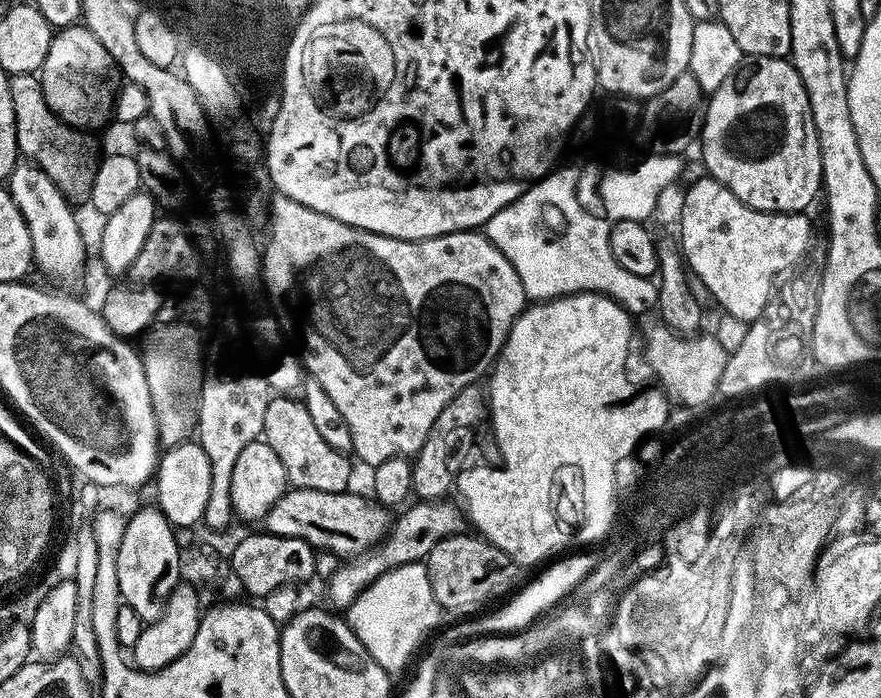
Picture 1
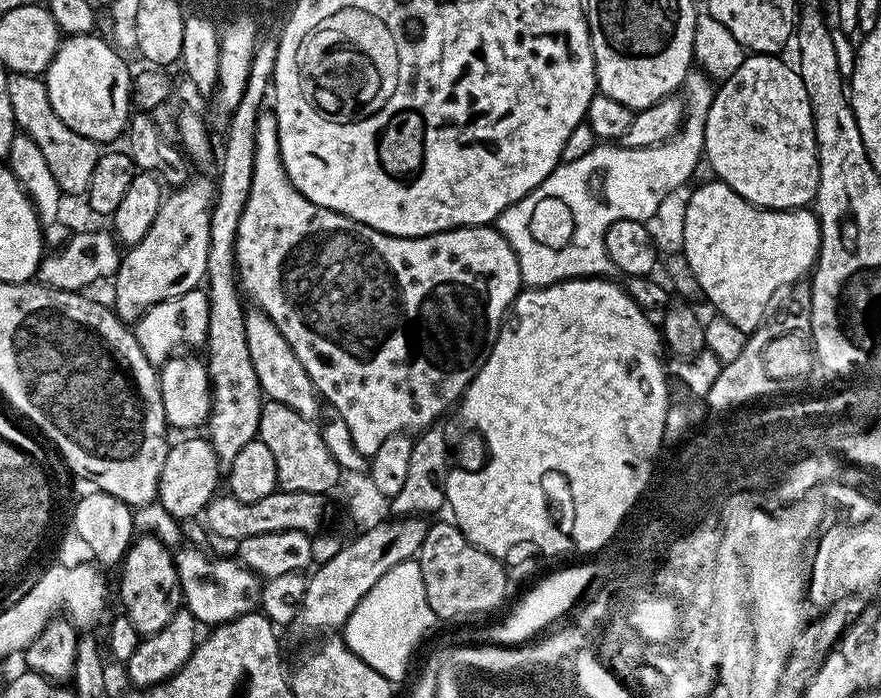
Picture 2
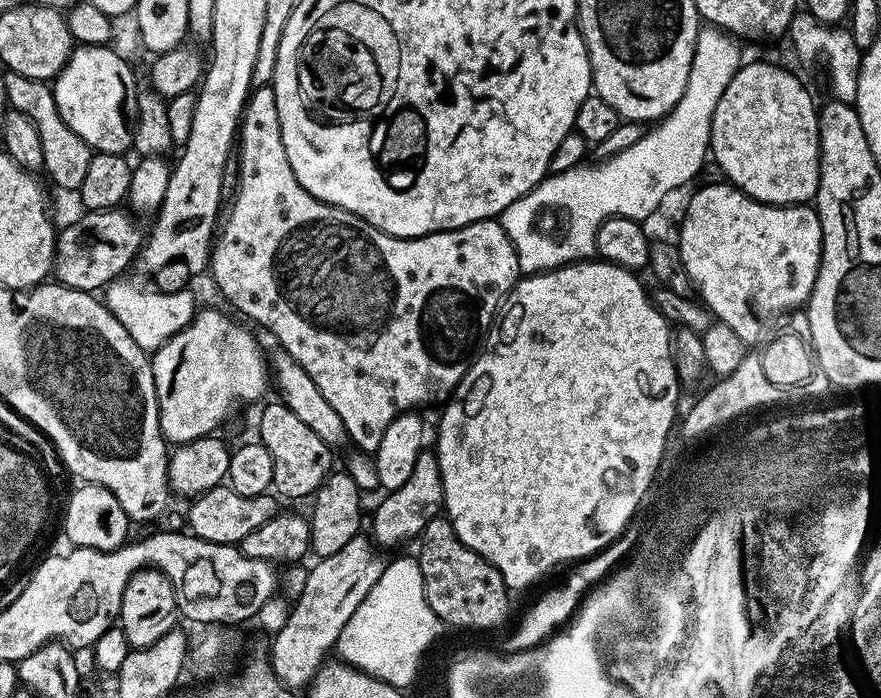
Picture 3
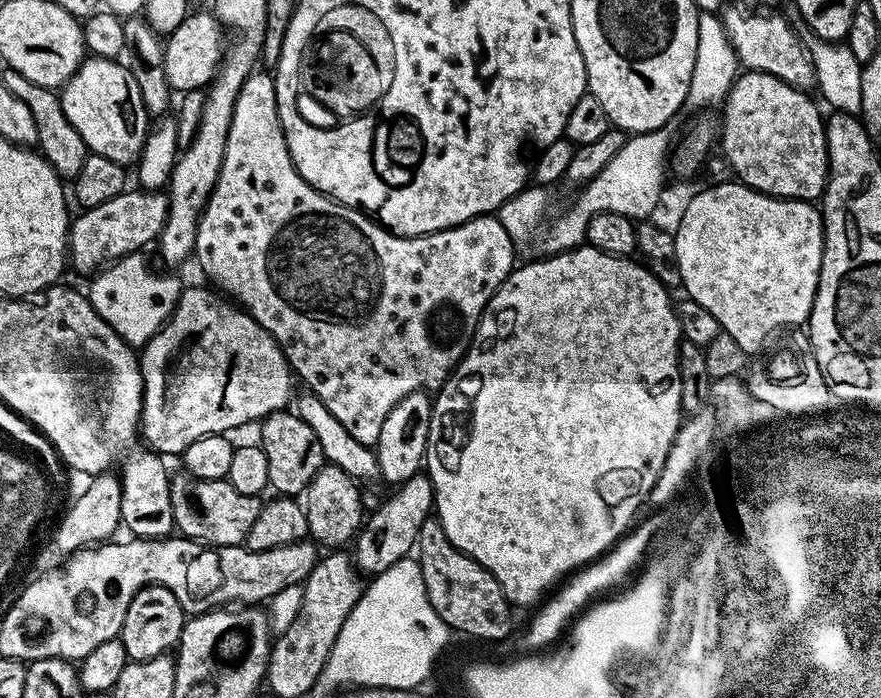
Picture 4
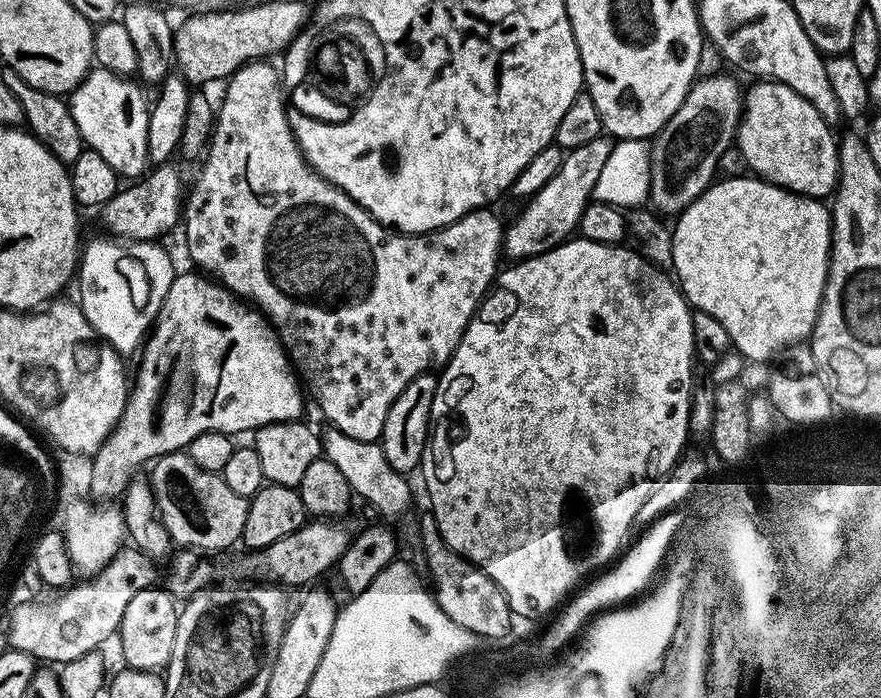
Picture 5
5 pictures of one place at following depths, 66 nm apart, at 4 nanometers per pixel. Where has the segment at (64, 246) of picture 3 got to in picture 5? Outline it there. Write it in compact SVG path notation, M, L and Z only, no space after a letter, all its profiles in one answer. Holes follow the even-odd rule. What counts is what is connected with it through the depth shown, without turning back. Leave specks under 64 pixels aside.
M170 162L155 165L143 179L128 188L123 187L101 207L102 220L111 235L126 240L155 241L179 225L184 189L182 178L172 165Z

